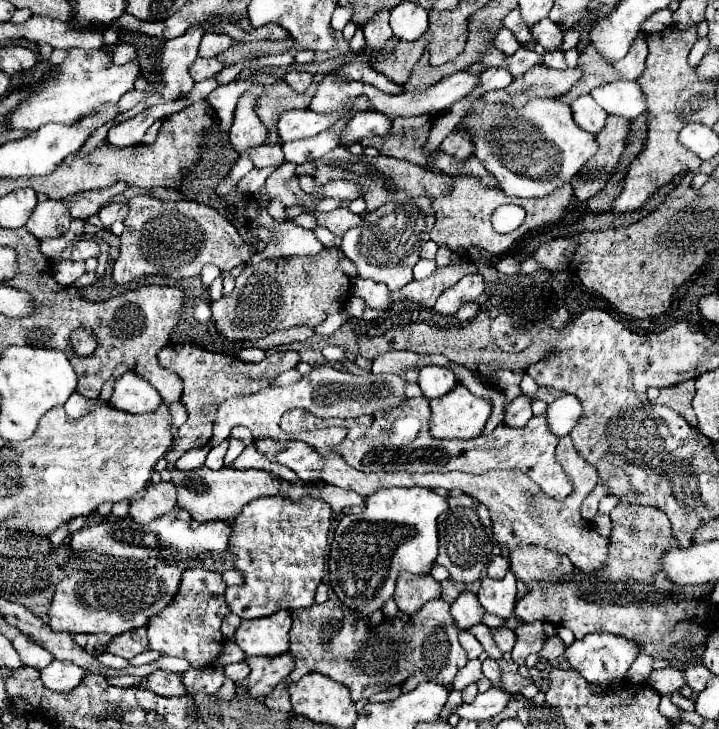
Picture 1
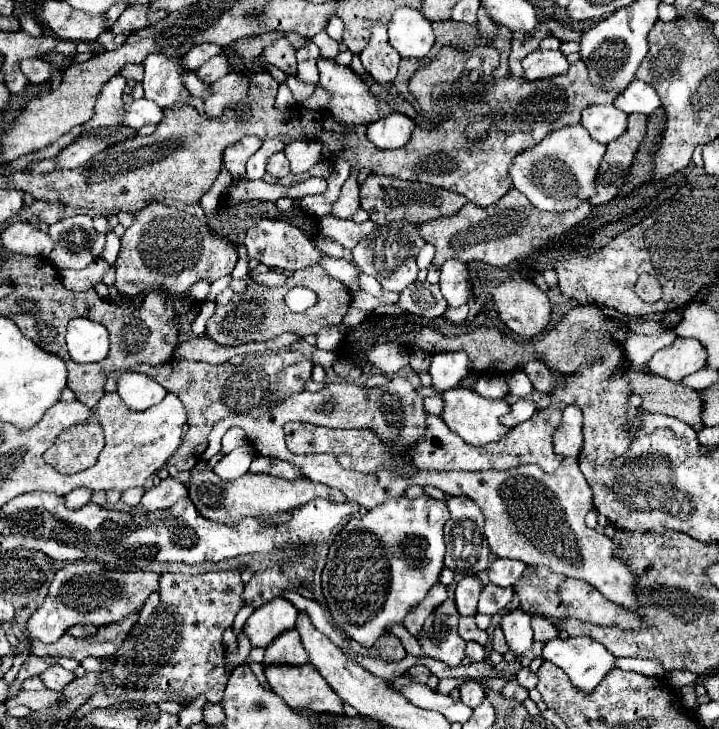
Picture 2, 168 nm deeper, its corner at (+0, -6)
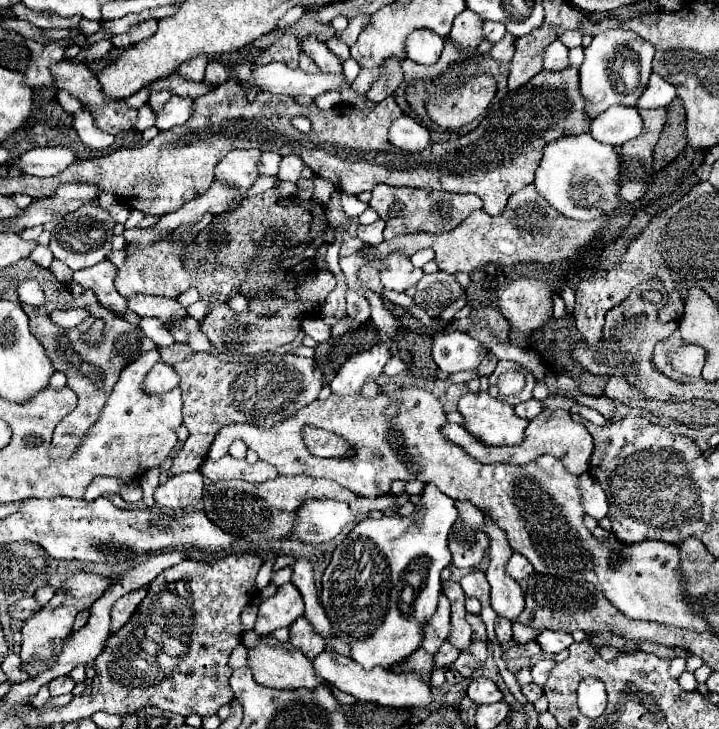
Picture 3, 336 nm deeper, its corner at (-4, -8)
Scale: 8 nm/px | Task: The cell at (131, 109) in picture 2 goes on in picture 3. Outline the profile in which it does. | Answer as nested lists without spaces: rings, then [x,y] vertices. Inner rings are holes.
[[[170,97],[170,101],[156,113],[156,127],[160,131],[172,129],[176,125],[182,125],[192,115],[192,99],[182,97]]]

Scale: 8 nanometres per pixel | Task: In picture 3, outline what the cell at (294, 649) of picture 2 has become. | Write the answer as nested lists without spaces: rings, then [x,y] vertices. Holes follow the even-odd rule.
[[[304,617],[296,619],[292,625],[290,625],[290,637],[288,641],[298,647],[308,659],[316,659],[322,651],[324,651],[324,643],[322,643],[322,637],[310,629],[310,623],[306,623]]]

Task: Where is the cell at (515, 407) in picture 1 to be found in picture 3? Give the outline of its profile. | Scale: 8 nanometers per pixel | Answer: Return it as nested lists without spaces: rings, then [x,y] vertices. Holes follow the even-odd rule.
[[[530,399],[530,401],[522,403],[522,405],[516,405],[514,409],[516,409],[516,413],[518,413],[522,419],[528,419],[528,421],[530,421],[532,417],[536,417],[536,415],[542,411],[542,405],[540,405],[540,401]]]

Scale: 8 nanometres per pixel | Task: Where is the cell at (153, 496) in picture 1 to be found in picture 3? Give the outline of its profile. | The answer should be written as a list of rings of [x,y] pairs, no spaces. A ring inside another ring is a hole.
[[[200,471],[194,473],[180,473],[168,477],[164,485],[160,485],[154,493],[156,505],[172,507],[172,509],[190,509],[198,503],[204,491],[204,477]]]

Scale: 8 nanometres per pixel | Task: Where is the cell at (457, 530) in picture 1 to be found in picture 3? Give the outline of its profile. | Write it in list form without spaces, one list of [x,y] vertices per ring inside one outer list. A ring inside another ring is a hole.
[[[456,501],[456,509],[460,515],[448,537],[452,565],[476,569],[490,549],[490,537],[482,529],[484,513],[470,501]]]

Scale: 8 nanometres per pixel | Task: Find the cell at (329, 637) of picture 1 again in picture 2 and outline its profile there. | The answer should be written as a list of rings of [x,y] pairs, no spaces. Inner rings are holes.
[[[446,599],[424,625],[424,633],[420,637],[424,655],[432,659],[440,659],[450,667],[460,665],[464,657],[466,641],[458,635],[458,619],[460,613],[456,609],[454,599]]]

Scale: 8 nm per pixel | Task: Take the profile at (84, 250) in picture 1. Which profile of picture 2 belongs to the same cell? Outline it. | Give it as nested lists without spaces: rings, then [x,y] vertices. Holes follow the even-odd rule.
[[[72,215],[60,219],[50,225],[48,233],[54,241],[50,261],[56,265],[56,269],[84,269],[94,261],[90,253],[92,239],[96,237],[92,217]]]

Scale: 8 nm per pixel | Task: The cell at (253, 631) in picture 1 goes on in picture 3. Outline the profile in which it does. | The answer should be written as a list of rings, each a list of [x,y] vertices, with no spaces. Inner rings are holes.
[[[286,583],[276,595],[262,601],[254,631],[258,635],[268,635],[280,627],[290,627],[302,615],[302,595],[298,595],[298,589],[292,583]]]

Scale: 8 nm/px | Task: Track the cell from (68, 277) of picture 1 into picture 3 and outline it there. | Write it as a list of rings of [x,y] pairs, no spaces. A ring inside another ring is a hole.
[[[104,259],[94,267],[88,267],[86,271],[76,271],[72,281],[82,285],[84,289],[92,289],[106,309],[114,311],[116,315],[122,315],[126,311],[126,299],[116,291],[114,275],[116,267]]]

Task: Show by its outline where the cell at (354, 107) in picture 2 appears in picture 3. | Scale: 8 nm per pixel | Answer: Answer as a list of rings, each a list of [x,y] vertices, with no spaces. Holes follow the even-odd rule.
[[[308,37],[308,39],[300,41],[300,47],[304,53],[308,53],[314,59],[314,63],[322,69],[322,73],[342,75],[342,59],[338,59],[322,41]]]

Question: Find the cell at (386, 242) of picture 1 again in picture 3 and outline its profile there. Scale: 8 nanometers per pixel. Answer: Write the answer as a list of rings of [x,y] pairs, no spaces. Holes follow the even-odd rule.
[[[364,245],[360,253],[368,261],[378,261],[382,265],[380,269],[380,279],[386,289],[394,291],[406,291],[408,287],[414,287],[422,279],[422,269],[416,269],[410,263],[408,255],[402,255],[402,251],[394,251],[388,257],[380,257],[370,245]]]

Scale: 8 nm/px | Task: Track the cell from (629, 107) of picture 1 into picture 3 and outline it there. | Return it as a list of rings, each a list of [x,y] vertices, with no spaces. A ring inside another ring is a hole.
[[[652,73],[650,81],[648,81],[648,87],[640,95],[640,99],[636,101],[636,107],[638,109],[666,107],[674,97],[676,97],[676,89],[670,83],[666,83],[664,79],[660,79],[660,75]]]

